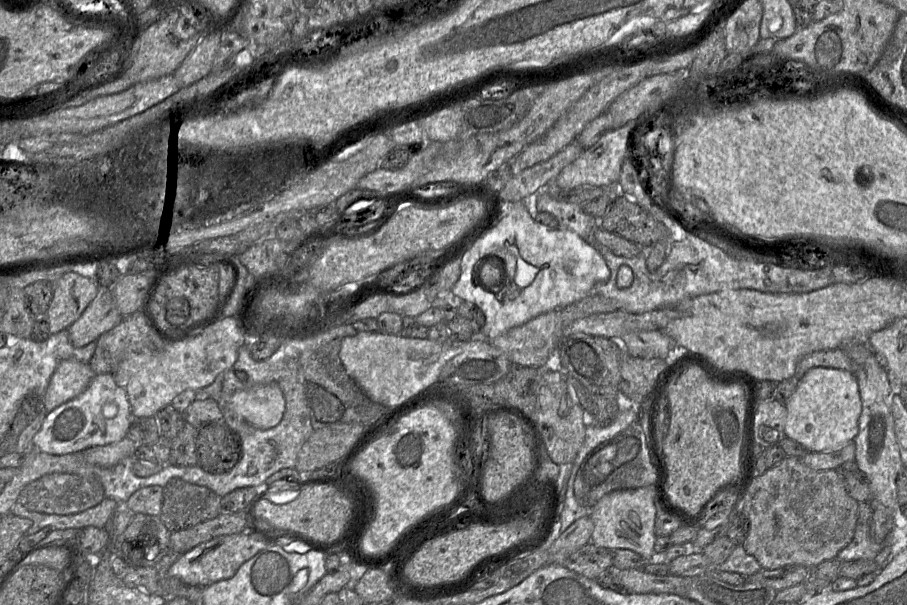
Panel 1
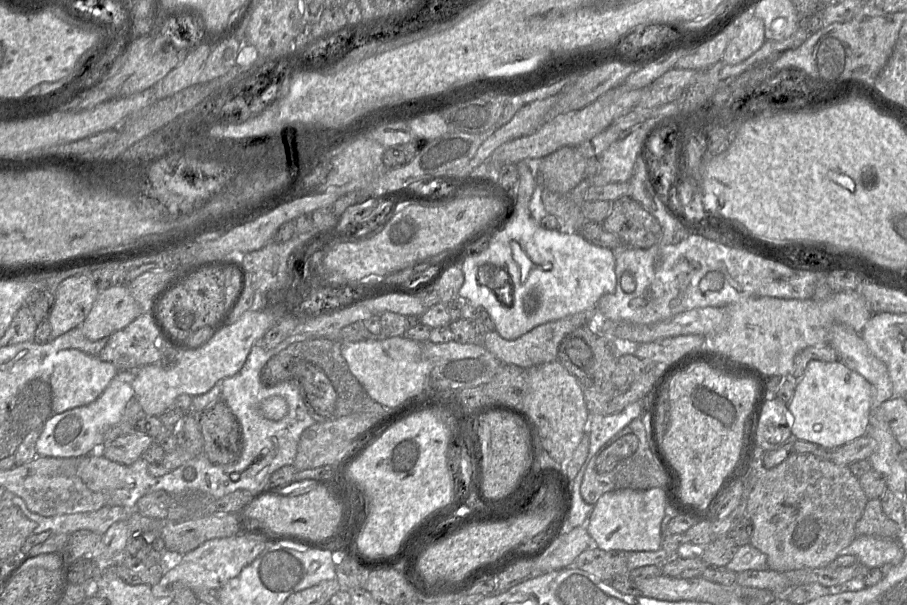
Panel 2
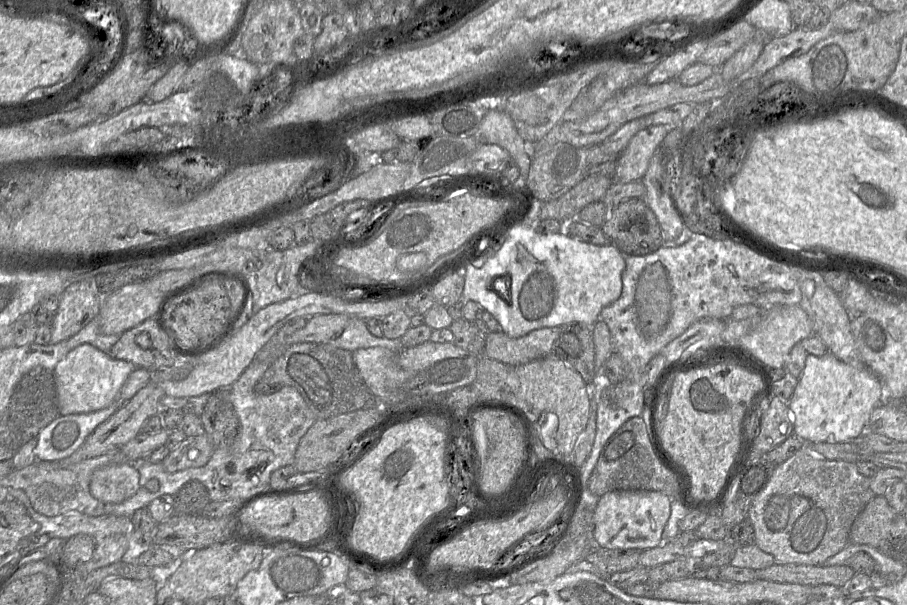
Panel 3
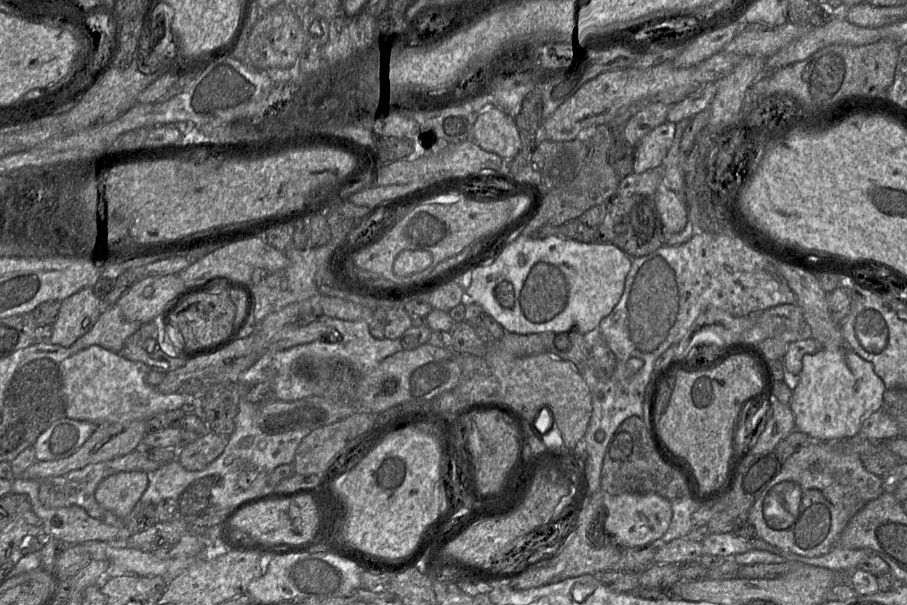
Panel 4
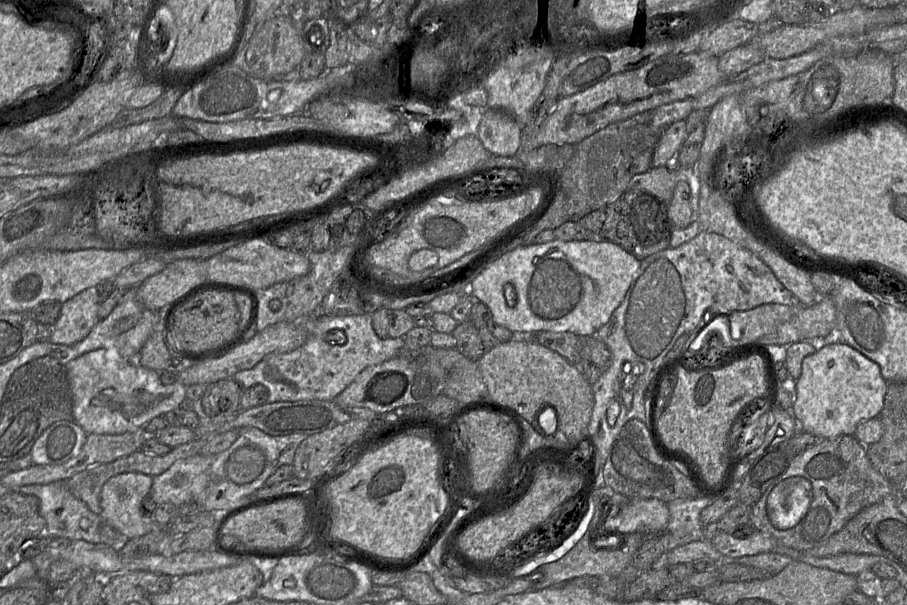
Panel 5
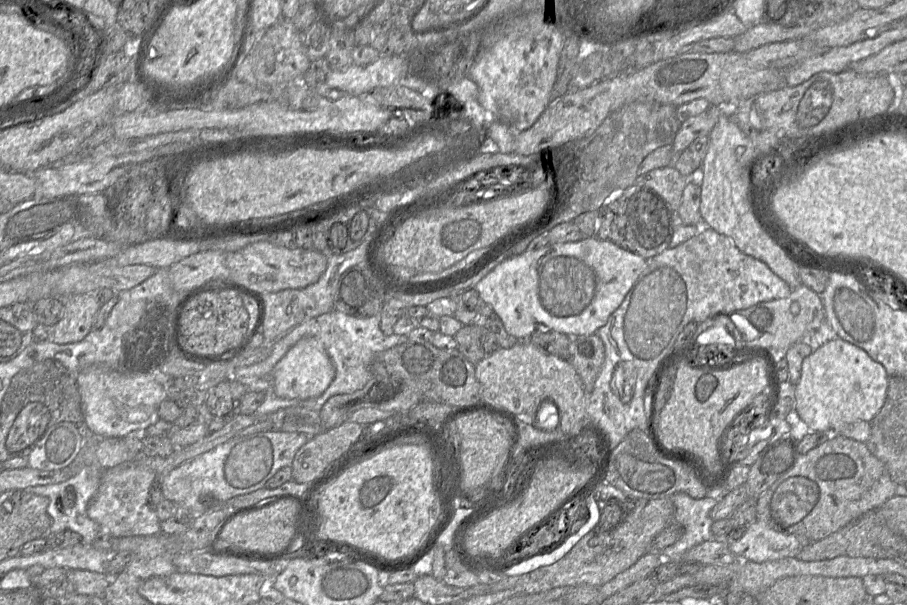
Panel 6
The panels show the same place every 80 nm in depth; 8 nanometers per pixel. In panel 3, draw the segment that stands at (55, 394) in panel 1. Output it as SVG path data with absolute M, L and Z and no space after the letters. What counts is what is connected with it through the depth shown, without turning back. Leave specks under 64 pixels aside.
M90 344L77 346L55 367L60 415L89 413L110 406L118 399L124 382L135 369L132 363L112 358Z

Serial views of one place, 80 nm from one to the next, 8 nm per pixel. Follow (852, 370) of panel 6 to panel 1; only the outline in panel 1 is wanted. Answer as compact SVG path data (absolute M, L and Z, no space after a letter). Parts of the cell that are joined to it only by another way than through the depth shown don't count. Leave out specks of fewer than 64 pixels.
M813 367L799 380L795 392L785 403L785 435L802 444L809 452L821 452L854 441L859 431L862 403L857 378L854 374L835 368Z

